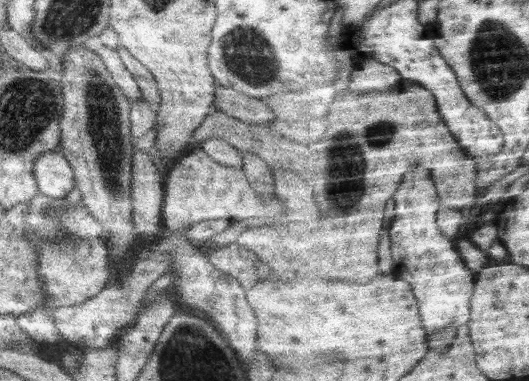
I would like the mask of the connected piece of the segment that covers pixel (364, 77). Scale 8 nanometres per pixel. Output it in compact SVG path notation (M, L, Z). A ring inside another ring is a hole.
M371 60L363 64L355 74L353 74L353 90L355 92L369 92L392 89L395 84L399 86L405 80L399 70L383 62Z

